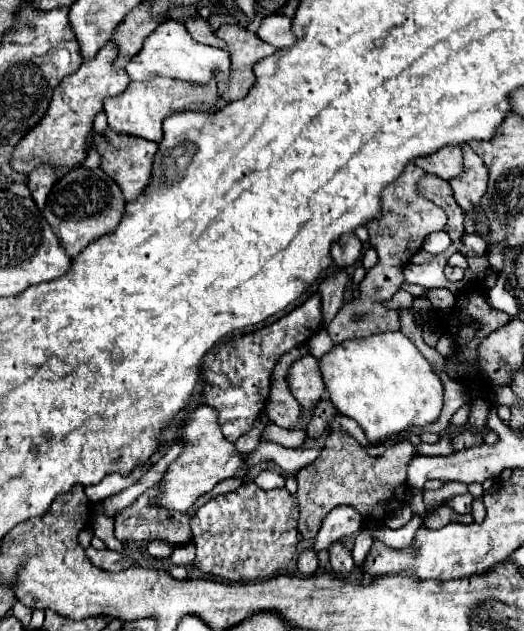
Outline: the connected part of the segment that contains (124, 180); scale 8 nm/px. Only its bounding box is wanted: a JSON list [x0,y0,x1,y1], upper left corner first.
[90,127,158,201]

